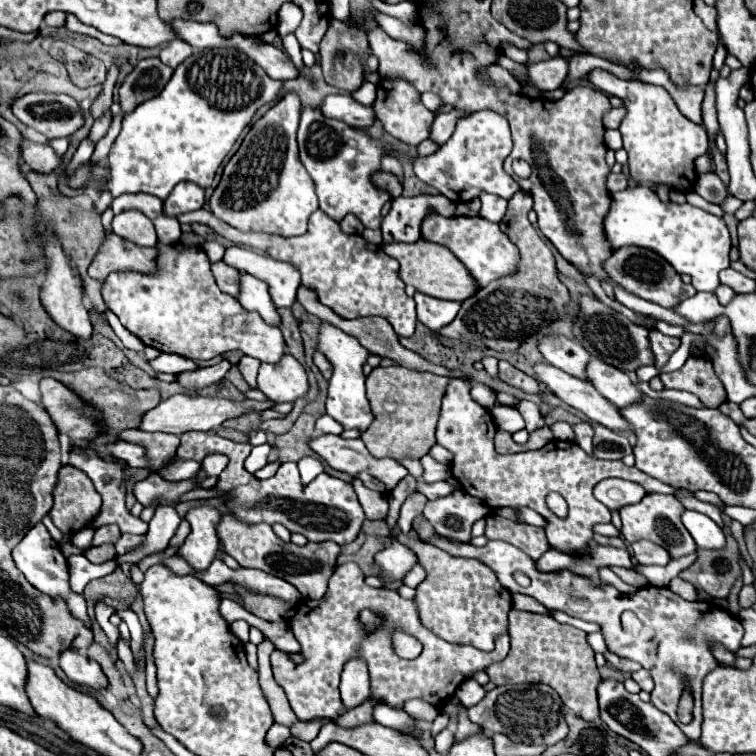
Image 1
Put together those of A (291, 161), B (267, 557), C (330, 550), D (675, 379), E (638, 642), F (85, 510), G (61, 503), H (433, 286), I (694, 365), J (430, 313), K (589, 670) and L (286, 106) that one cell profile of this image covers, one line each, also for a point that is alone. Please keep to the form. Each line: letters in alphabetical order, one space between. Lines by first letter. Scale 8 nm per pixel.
A L
B C
D I
E
F G
H
J
K

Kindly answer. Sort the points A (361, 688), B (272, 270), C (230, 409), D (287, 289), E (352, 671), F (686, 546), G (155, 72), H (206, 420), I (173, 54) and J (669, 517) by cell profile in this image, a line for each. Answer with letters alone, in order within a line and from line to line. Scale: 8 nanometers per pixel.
A E
B D
C H
F J
G
I

